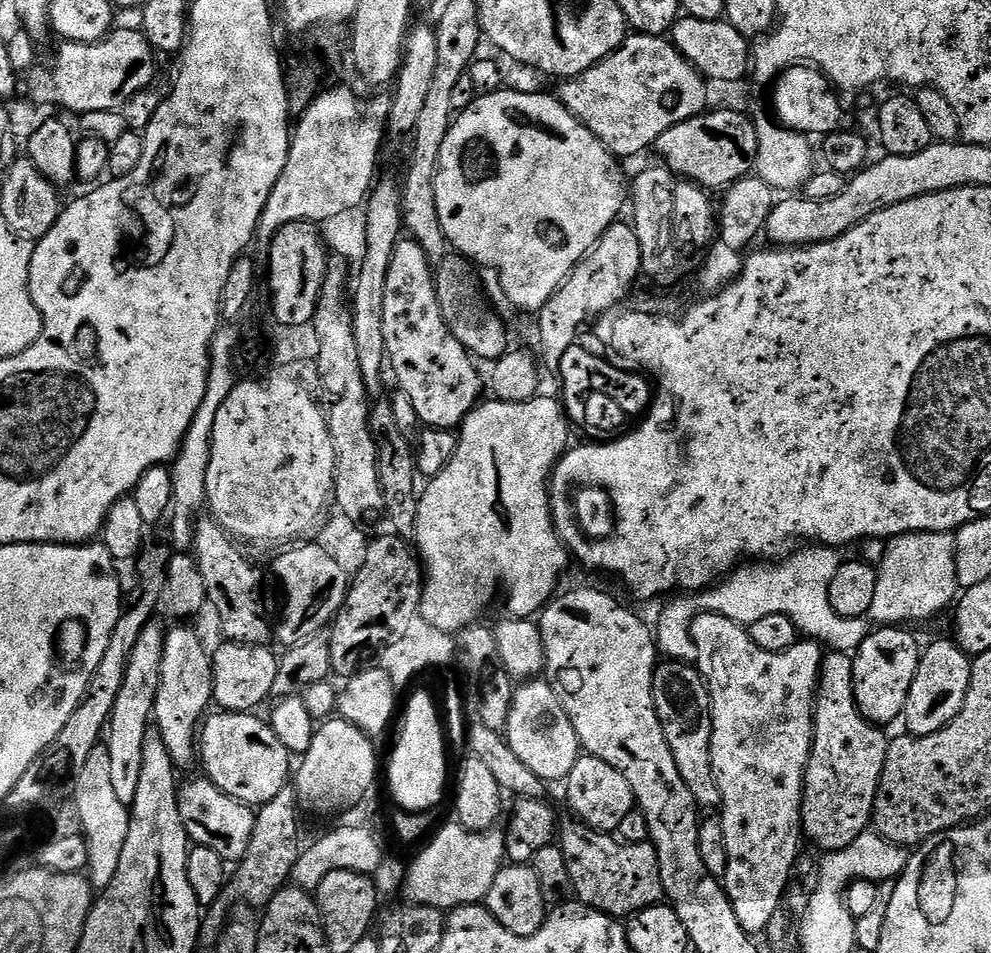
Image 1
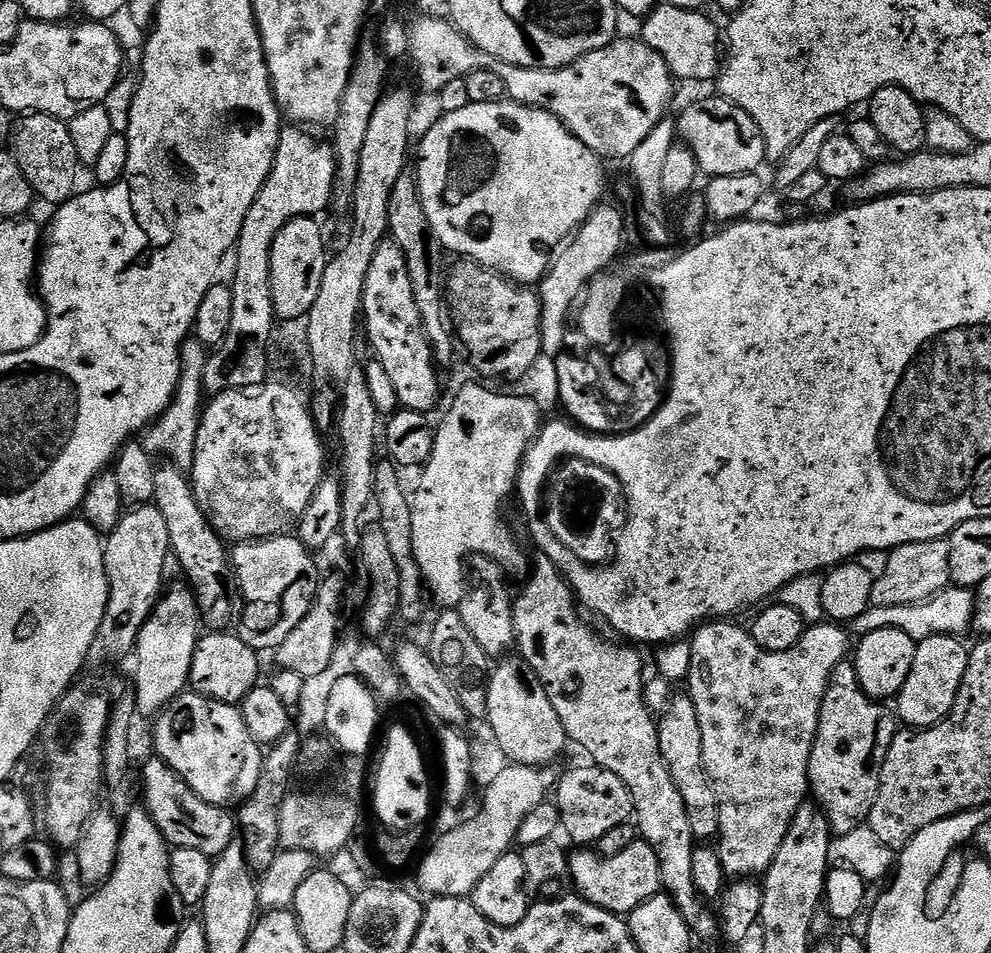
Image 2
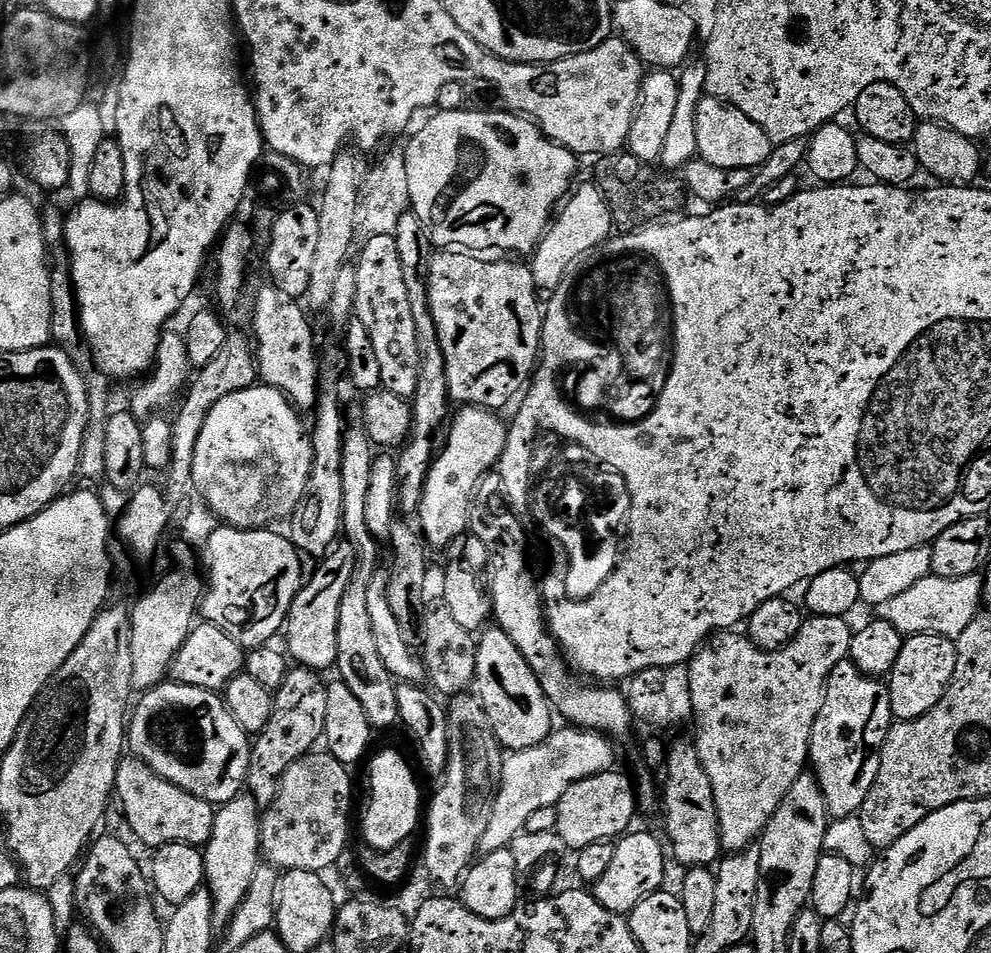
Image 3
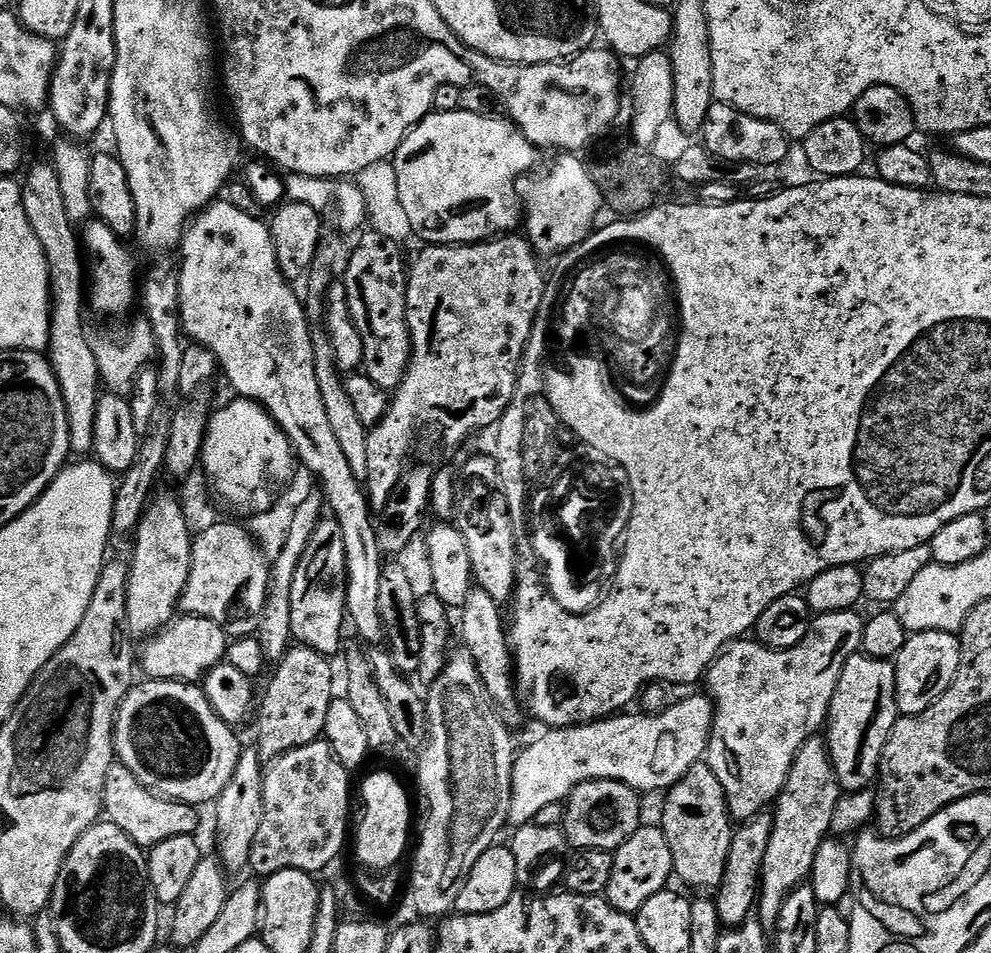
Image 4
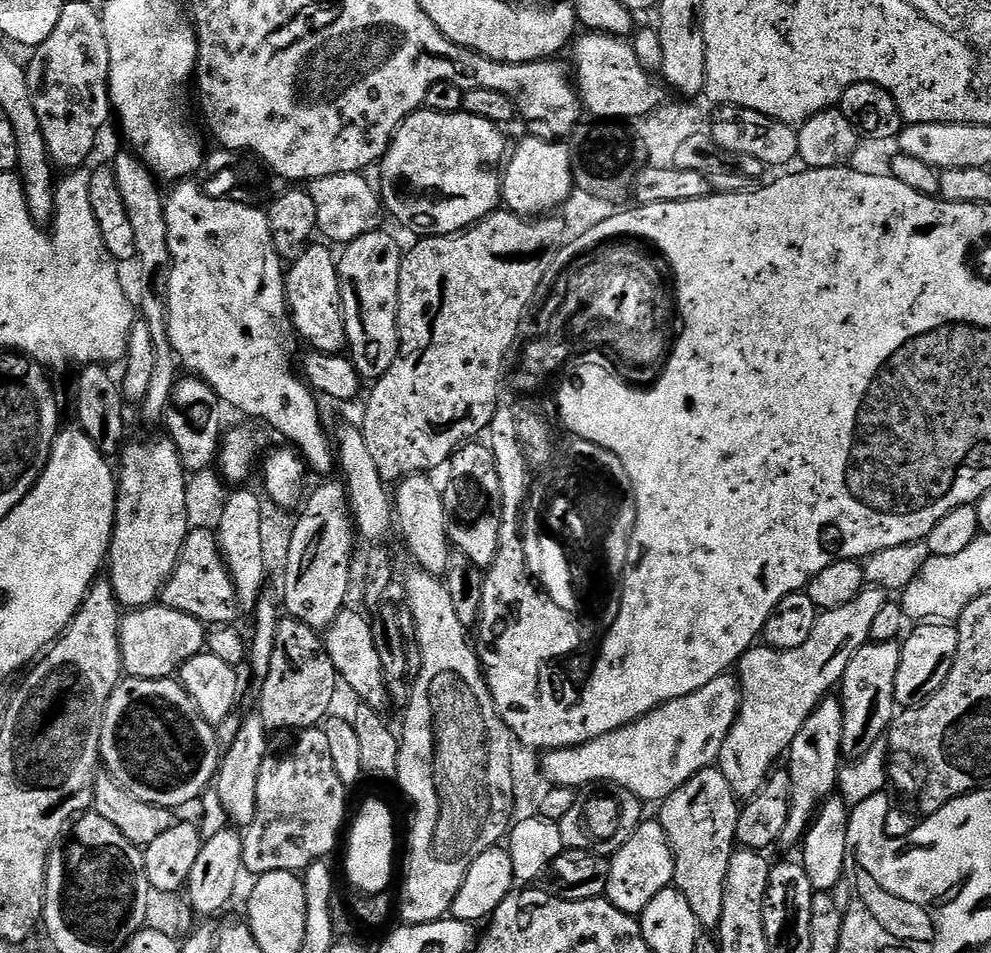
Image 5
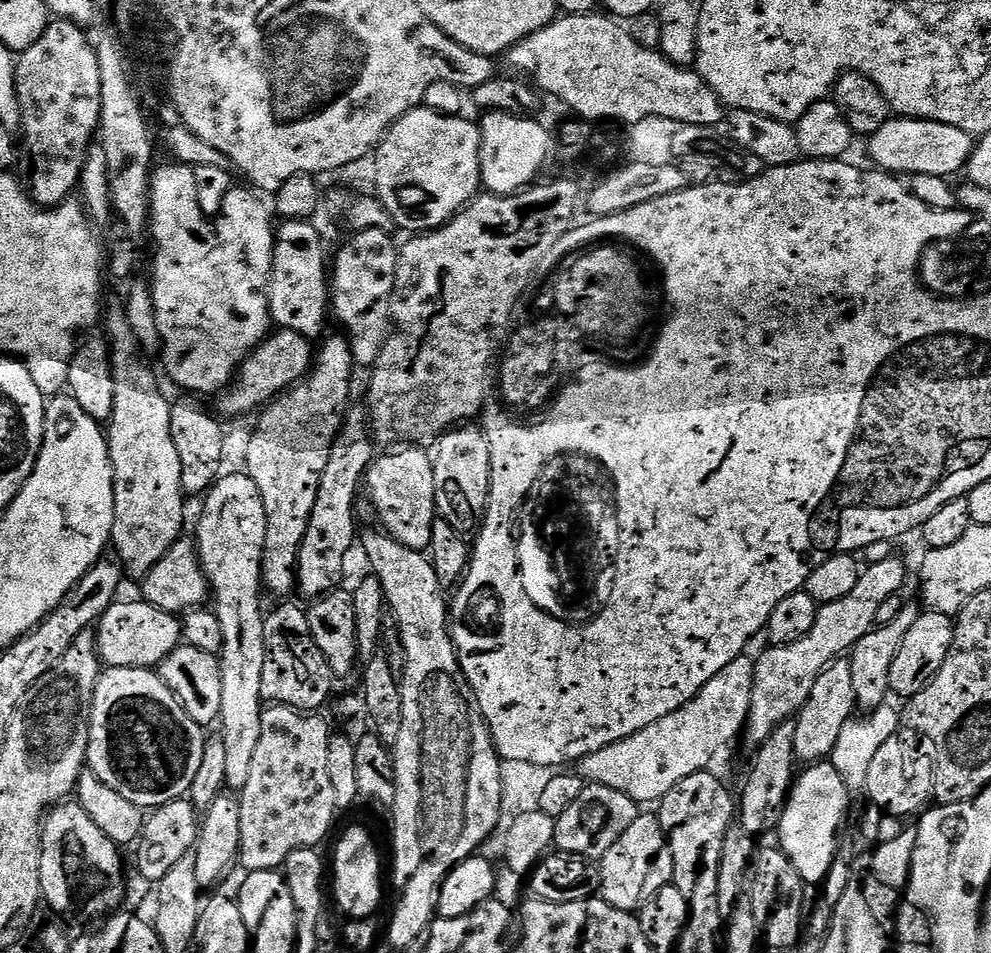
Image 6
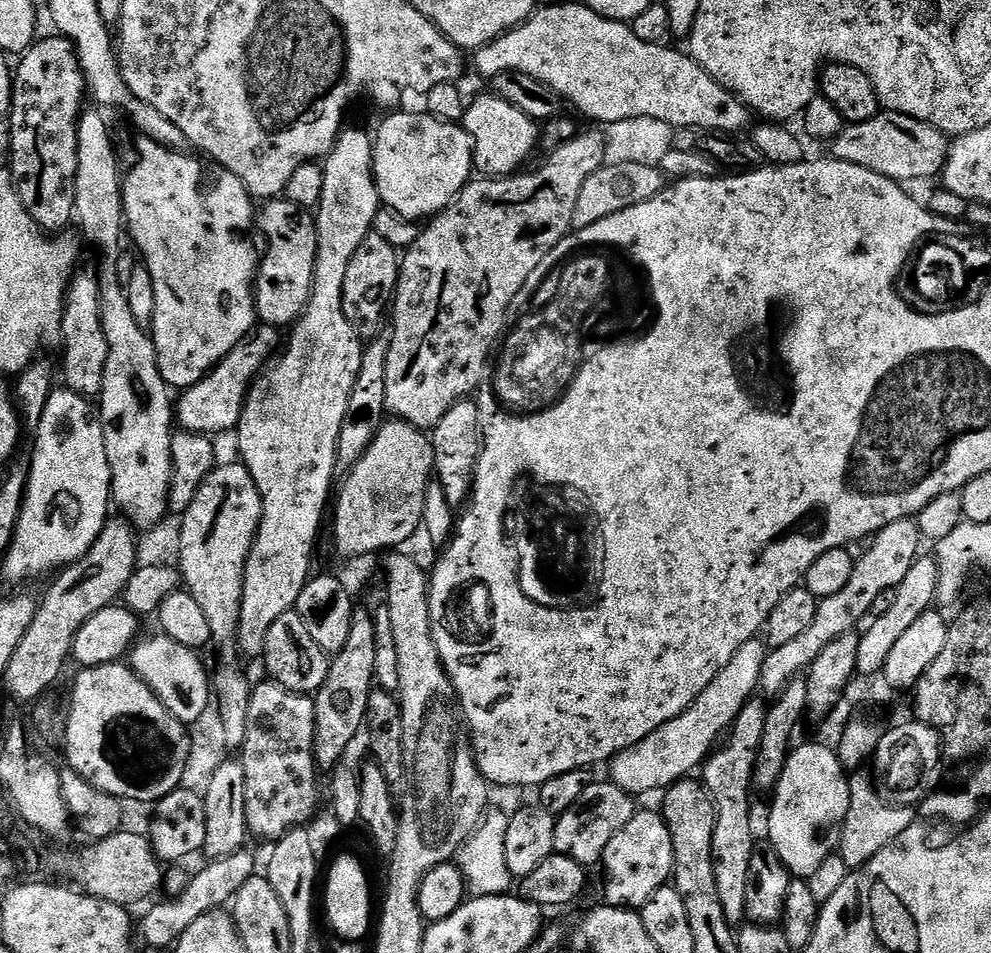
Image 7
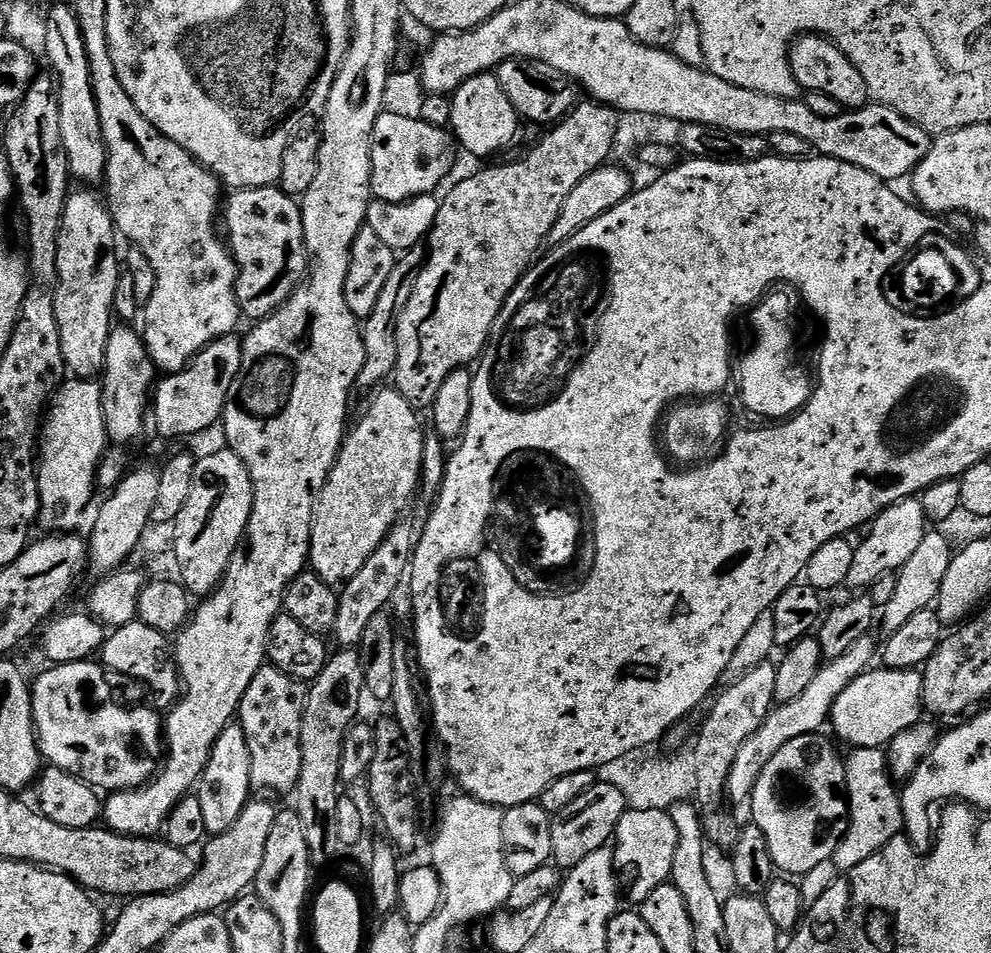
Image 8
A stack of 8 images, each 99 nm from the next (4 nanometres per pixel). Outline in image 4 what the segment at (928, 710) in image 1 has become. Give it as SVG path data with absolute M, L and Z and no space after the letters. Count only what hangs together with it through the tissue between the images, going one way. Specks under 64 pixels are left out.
M913 632L908 641L902 646L900 653L894 657L896 665L896 710L900 716L917 716L942 694L946 694L948 687L960 669L960 638L954 632Z

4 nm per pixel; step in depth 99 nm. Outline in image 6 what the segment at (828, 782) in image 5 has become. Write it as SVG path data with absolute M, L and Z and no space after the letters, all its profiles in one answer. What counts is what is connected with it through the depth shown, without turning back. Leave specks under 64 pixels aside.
M837 658L826 670L822 670L822 674L818 674L818 682L814 682L810 698L806 698L806 702L794 717L794 754L797 761L804 766L827 761L834 750L834 742L838 742L838 734L842 734L842 726L846 726L846 722L853 719L857 708L854 680L850 678L848 660Z

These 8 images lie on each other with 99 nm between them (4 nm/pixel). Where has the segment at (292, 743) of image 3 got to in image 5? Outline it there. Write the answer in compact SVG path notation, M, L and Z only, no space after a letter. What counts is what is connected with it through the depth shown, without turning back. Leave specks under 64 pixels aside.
M281 619L278 638L274 642L274 658L270 658L270 674L266 674L266 678L258 684L258 714L269 733L323 725L326 717L333 711L336 684L338 688L334 662L330 662L330 654L326 654L321 633L306 626L301 620Z

